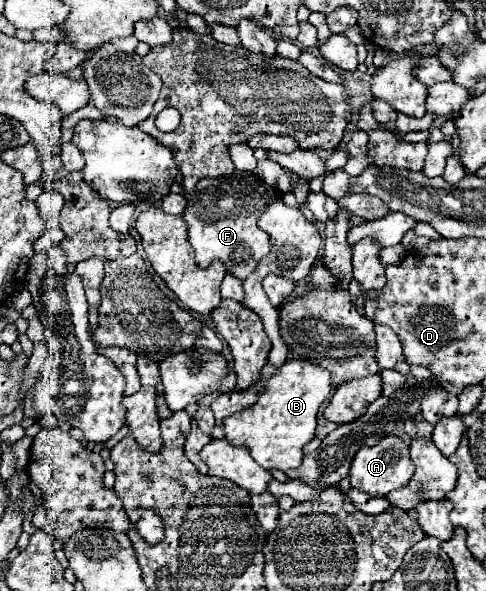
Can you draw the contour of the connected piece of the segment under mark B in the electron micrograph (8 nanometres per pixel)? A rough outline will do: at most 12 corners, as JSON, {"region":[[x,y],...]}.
{"region":[[289,359],[225,439],[263,469],[299,467],[331,373]]}

